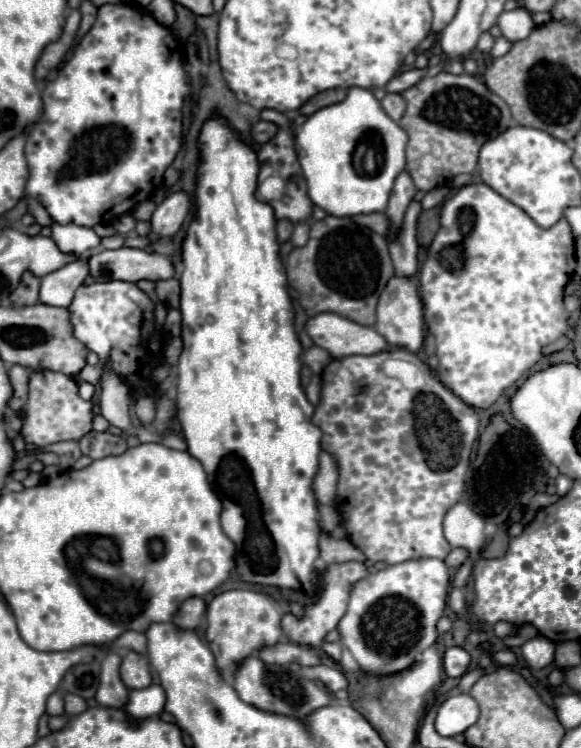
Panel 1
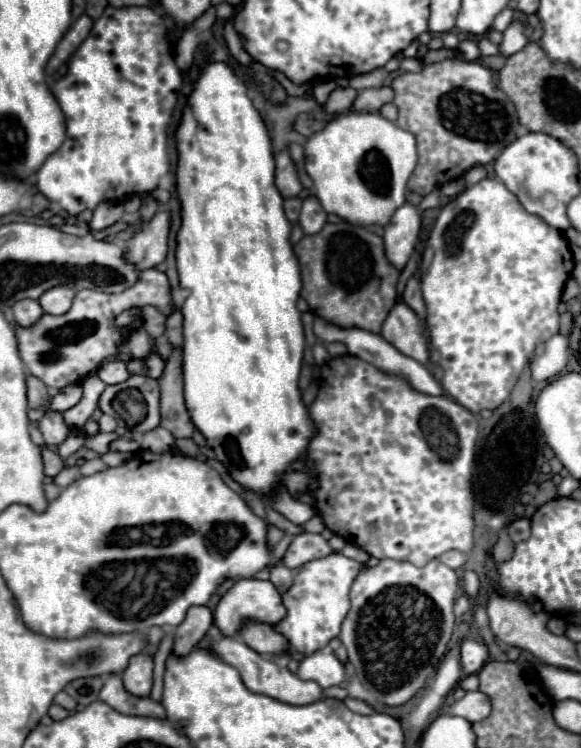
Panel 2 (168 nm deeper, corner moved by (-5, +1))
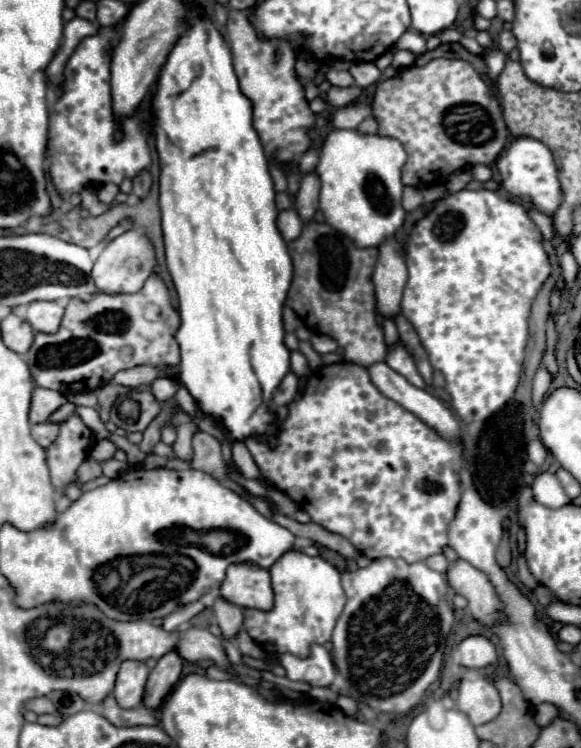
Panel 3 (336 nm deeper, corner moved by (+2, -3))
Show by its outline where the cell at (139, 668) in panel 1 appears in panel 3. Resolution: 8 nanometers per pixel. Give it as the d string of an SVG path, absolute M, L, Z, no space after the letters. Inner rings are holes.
M124 661L116 679L114 697L120 707L138 707L144 701L144 687L150 669L140 661Z

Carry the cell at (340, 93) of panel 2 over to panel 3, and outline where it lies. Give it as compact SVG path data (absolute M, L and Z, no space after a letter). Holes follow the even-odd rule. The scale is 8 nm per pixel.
M352 85L352 87L330 87L328 95L326 95L326 101L332 105L332 107L346 107L350 103L354 103L360 95L360 87Z

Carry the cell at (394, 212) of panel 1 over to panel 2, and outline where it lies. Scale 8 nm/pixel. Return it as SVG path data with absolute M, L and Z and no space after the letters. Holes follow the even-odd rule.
M411 203L399 207L399 211L395 211L395 215L391 217L391 223L387 223L385 227L383 233L385 255L387 261L399 271L403 271L415 249L415 243L419 239L419 229L421 229L421 217Z

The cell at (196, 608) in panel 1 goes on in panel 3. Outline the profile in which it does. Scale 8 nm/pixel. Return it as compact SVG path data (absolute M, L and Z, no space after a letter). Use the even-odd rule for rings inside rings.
M172 649L164 657L160 657L156 667L150 671L150 677L146 683L146 693L144 693L144 705L152 707L152 709L160 707L162 699L178 683L180 673L182 673L182 659Z

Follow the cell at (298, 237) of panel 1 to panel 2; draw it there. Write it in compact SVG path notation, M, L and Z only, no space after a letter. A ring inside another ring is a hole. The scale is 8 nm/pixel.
M309 195L307 199L303 199L303 207L301 207L301 215L299 215L299 225L303 227L303 231L307 235L319 233L321 227L325 225L325 221L327 221L327 213L323 211L317 197Z

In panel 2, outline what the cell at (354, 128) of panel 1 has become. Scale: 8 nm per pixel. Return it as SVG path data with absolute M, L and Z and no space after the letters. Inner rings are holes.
M347 113L331 121L323 131L309 137L305 145L305 169L313 179L313 193L327 213L333 213L349 223L381 225L385 227L391 215L407 199L407 181L417 163L415 137L395 123L383 119L379 113Z

